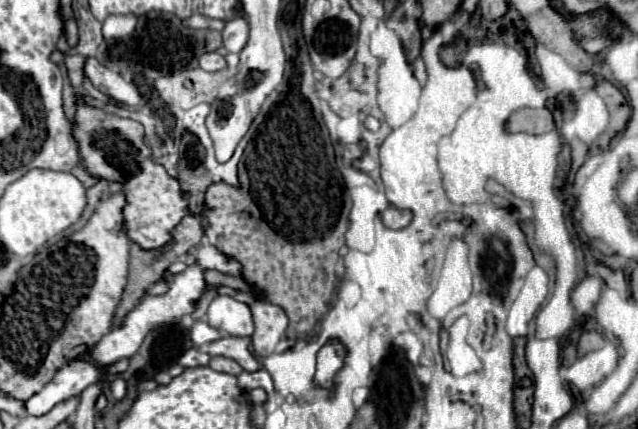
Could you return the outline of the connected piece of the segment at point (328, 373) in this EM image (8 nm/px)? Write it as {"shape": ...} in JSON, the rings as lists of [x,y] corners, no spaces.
{"shape":[[[329,341],[317,355],[317,373],[315,383],[321,387],[331,387],[335,373],[341,369],[345,349],[339,341]]]}

